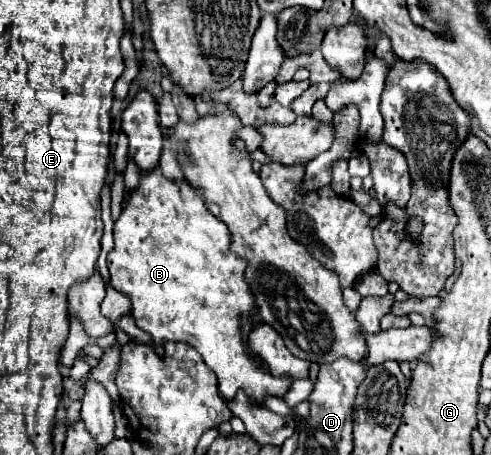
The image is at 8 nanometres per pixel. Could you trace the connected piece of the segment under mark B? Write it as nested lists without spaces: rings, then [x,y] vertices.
[[[160,167],[144,171],[138,187],[128,191],[122,201],[122,213],[114,225],[114,249],[108,253],[110,285],[132,301],[132,317],[140,329],[152,335],[158,353],[162,353],[164,341],[186,341],[216,373],[218,389],[226,399],[232,399],[238,389],[244,389],[246,395],[262,405],[264,395],[282,397],[292,381],[274,379],[268,373],[268,367],[262,365],[252,351],[246,353],[246,343],[242,343],[242,325],[246,323],[248,327],[252,323],[250,315],[256,305],[244,279],[246,263],[230,251],[228,235],[228,227],[206,209],[202,191],[190,187],[186,179],[166,179]]]

